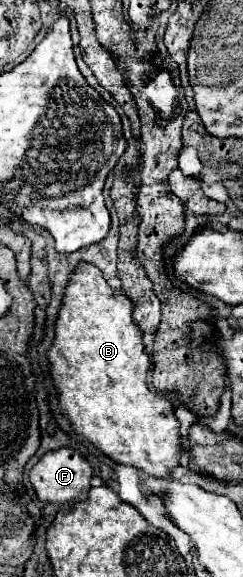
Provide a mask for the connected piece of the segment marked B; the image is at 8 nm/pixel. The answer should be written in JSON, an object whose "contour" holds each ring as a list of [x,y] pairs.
{"contour":[[[79,264],[71,274],[55,324],[55,340],[49,350],[51,376],[59,392],[59,406],[79,436],[93,442],[105,456],[119,464],[133,466],[147,476],[169,478],[179,466],[179,452],[183,450],[179,420],[175,418],[173,404],[165,396],[157,396],[147,388],[147,352],[141,340],[143,332],[133,322],[131,314],[133,302],[129,296],[113,290],[93,264]]]}

